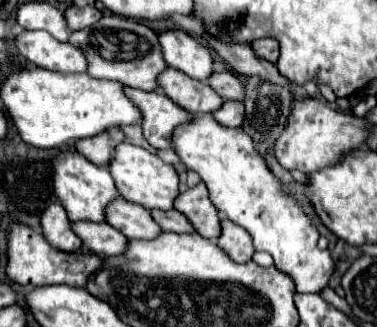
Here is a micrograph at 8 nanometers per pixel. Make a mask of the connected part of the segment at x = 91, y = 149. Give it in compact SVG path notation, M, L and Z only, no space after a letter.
M113 128L113 132L105 132L105 136L93 136L93 140L79 140L75 144L75 148L89 162L93 162L97 166L109 166L115 148L121 142L125 142L123 130L121 128Z

